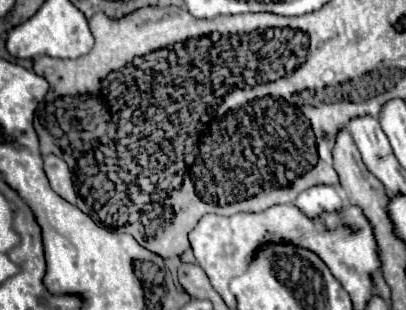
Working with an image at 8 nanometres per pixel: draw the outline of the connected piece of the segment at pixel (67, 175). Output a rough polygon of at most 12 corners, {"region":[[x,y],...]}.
{"region":[[44,156],[52,190],[76,204],[72,172],[62,158]]}

